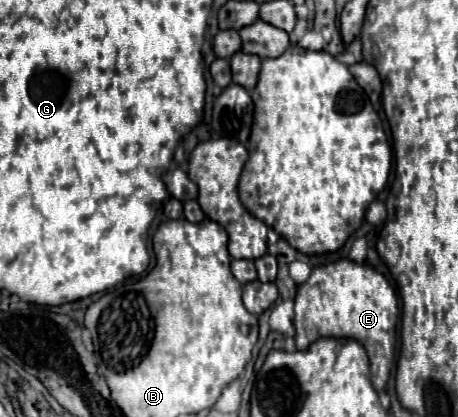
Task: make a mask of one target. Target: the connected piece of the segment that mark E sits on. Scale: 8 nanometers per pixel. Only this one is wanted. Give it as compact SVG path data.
M340 259L336 263L316 267L308 281L298 287L294 311L296 347L300 351L308 349L320 337L354 339L368 351L374 389L380 393L386 387L394 361L398 301L384 275L380 275L370 265L356 265L350 259Z

